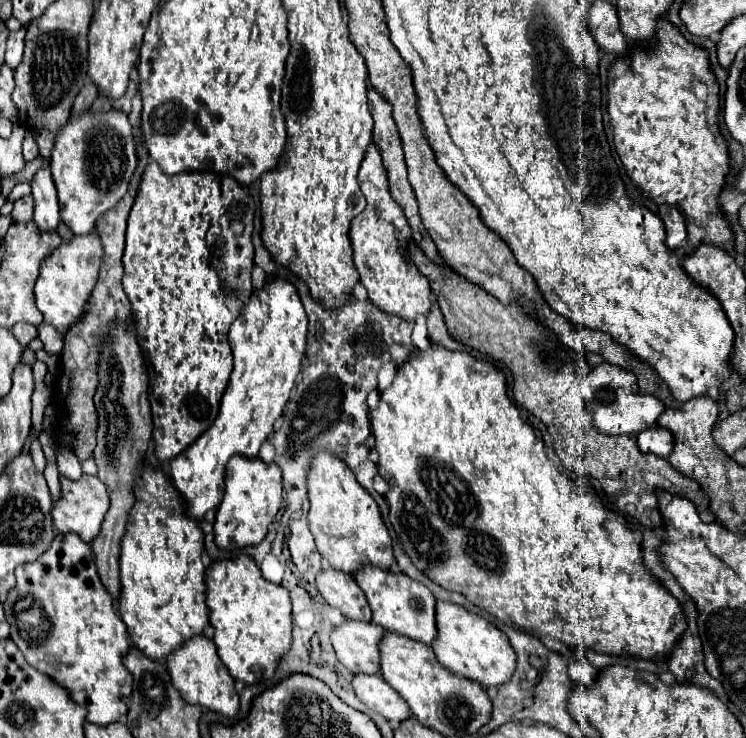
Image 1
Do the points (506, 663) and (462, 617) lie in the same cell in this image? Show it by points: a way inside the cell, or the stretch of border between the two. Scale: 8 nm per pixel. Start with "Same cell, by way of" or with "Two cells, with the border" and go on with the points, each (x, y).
Same cell, by way of (488, 653)

